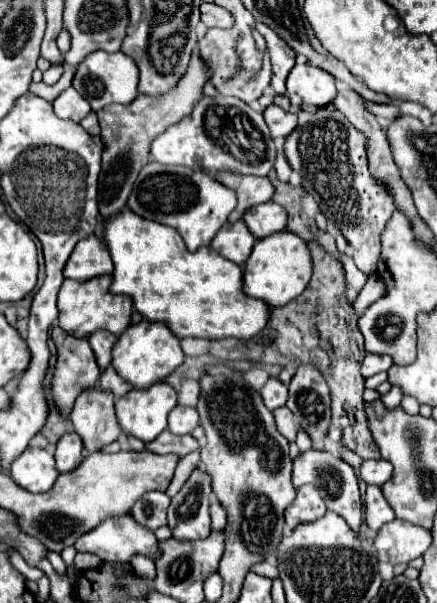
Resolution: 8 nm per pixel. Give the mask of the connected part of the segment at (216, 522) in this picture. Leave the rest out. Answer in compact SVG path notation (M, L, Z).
M219 502L211 504L211 530L213 532L223 532L225 530L225 510L221 508Z

